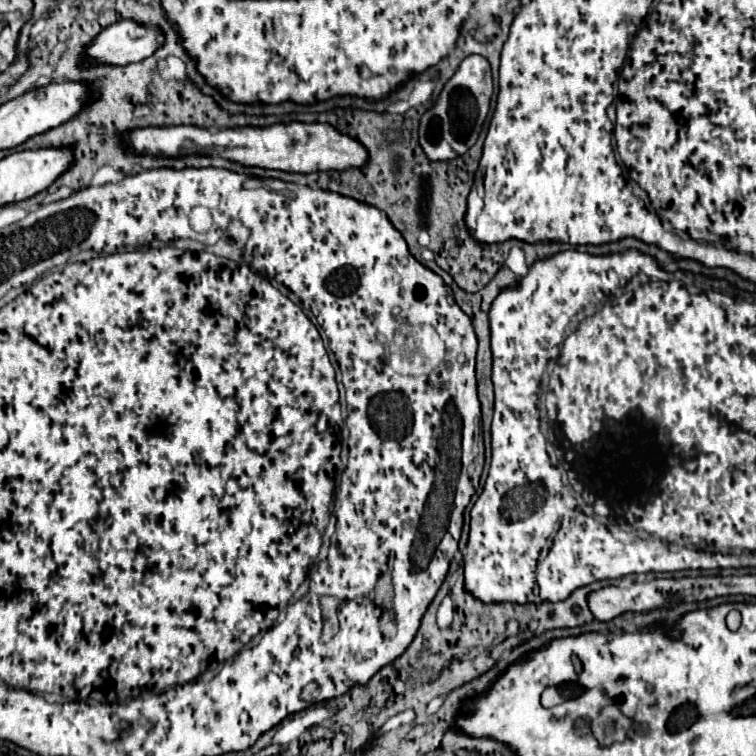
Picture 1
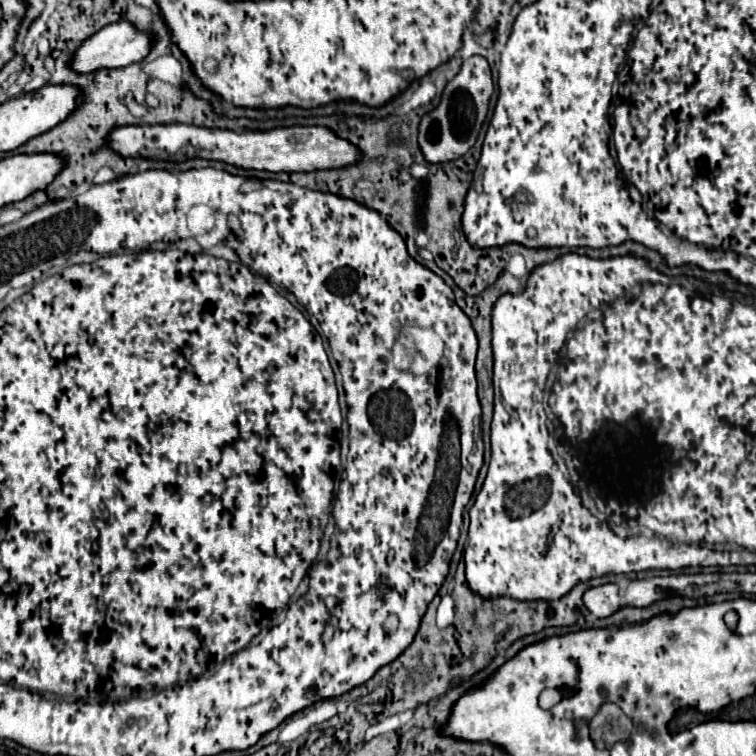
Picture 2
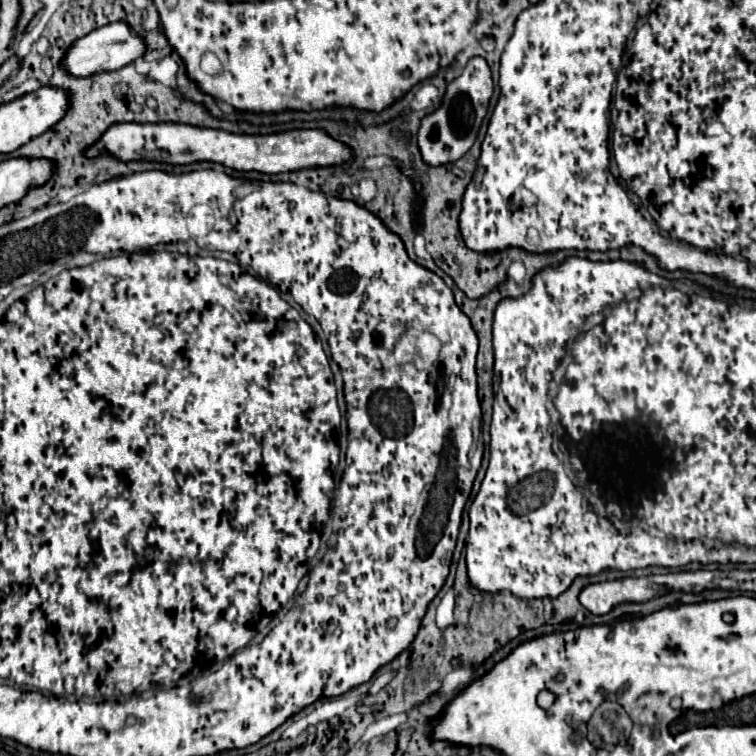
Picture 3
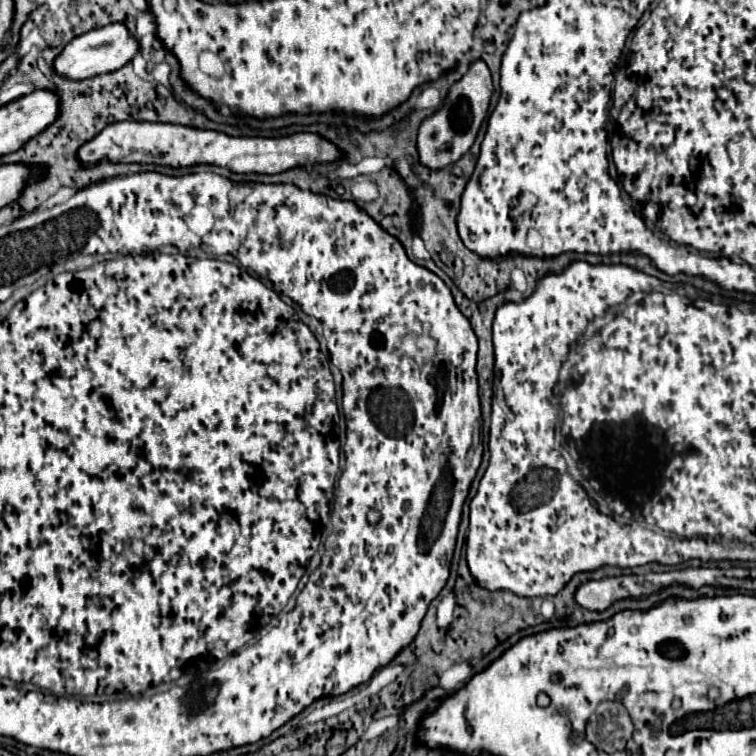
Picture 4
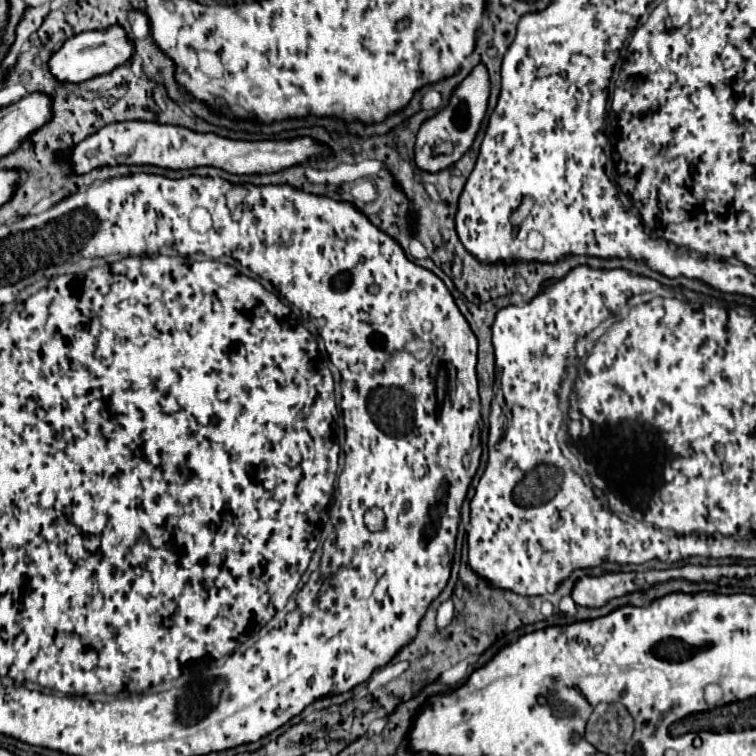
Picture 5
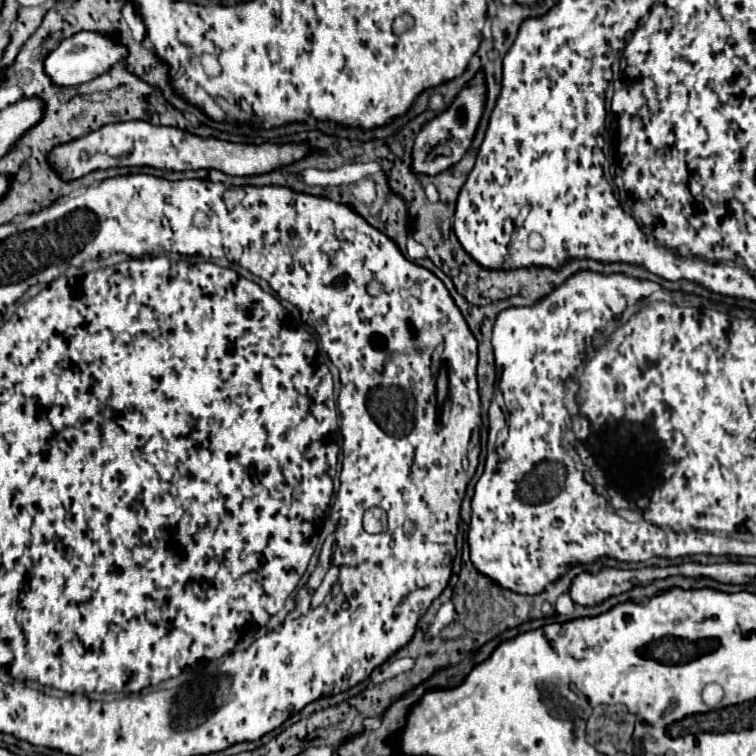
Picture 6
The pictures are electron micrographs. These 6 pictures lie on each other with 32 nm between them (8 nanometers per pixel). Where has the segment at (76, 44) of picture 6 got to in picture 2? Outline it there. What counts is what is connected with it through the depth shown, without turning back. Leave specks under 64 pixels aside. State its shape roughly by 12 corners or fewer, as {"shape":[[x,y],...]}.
{"shape":[[130,22],[104,26],[70,56],[76,74],[140,62],[150,34]]}

